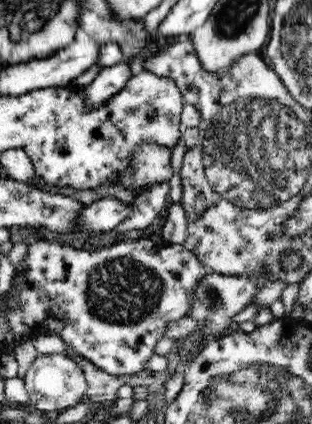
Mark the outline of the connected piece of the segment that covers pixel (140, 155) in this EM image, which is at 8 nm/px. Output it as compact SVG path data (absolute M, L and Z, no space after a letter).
M144 143L131 154L129 168L125 168L125 172L115 172L107 184L101 185L121 185L136 196L172 176L171 151L157 143Z

